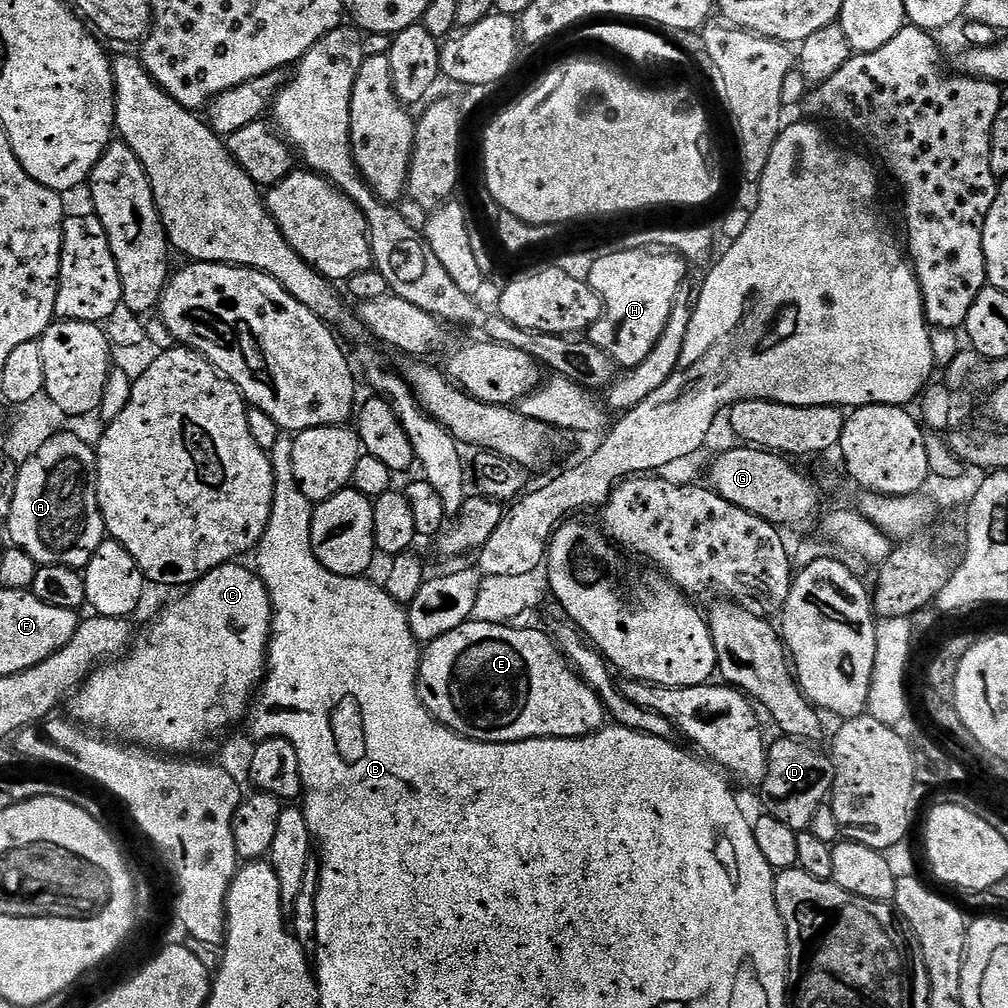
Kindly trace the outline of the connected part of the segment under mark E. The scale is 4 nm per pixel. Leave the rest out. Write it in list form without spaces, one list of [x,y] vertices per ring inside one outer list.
[[[473,618],[467,620],[462,626],[458,626],[458,630],[450,630],[450,634],[442,634],[442,638],[431,641],[423,649],[420,657],[420,678],[418,681],[420,697],[430,710],[430,714],[436,720],[441,720],[447,728],[452,728],[460,736],[466,737],[467,740],[490,742],[491,744],[513,744],[523,740],[541,740],[542,738],[578,738],[599,732],[606,724],[606,720],[604,720],[606,709],[599,694],[581,678],[580,673],[565,659],[563,653],[554,643],[553,637],[548,632],[539,632],[536,628],[536,626],[531,626],[524,629],[514,629],[508,625],[492,625],[490,622],[482,622]]]

